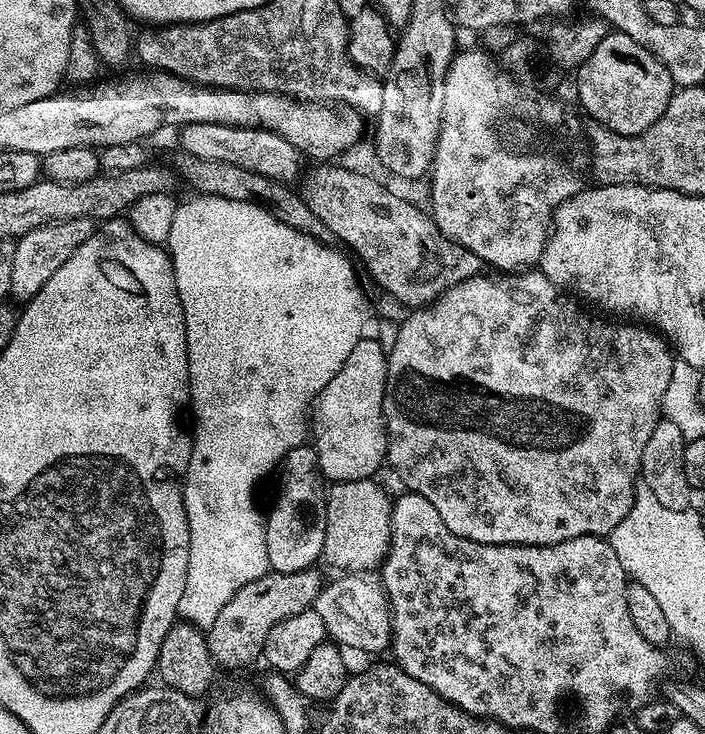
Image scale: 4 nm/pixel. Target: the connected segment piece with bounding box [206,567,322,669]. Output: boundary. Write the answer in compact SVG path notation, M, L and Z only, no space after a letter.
M315 567L307 568L301 572L273 572L269 570L262 578L242 586L242 590L226 606L222 606L222 614L218 614L218 618L214 618L211 628L207 629L208 649L212 655L213 664L221 669L244 668L247 664L254 663L255 660L259 661L264 655L264 643L270 630L274 630L274 626L278 626L278 622L282 622L286 617L302 614L307 608L315 605L316 596L322 587L322 579L320 580L316 571Z

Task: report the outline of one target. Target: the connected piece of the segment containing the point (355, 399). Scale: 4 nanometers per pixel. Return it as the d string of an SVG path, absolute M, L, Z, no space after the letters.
M365 338L350 350L342 370L330 378L330 386L322 390L310 409L310 440L318 454L320 474L328 482L370 480L380 467L385 467L388 455L388 426L384 422L384 387L388 377L388 353L385 345Z

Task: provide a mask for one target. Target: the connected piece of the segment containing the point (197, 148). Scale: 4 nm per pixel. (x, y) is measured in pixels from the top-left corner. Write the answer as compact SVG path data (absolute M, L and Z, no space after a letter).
M194 122L183 125L179 132L179 151L194 154L194 158L207 158L209 162L230 162L234 166L254 170L254 174L262 174L271 180L292 182L296 175L296 179L301 175L302 153L290 142L286 142L286 138L265 128L243 128L218 122Z

